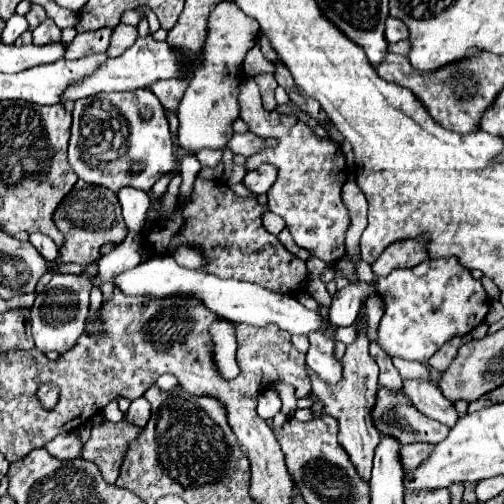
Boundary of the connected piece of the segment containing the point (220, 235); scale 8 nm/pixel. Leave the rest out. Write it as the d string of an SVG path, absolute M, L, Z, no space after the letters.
M197 178L189 204L179 204L171 218L161 218L161 202L155 206L155 210L159 222L145 234L145 260L149 256L159 256L161 252L173 254L173 250L183 242L197 242L207 256L207 266L203 270L213 272L215 276L253 282L285 294L297 294L307 280L305 262L295 258L277 240L277 236L263 228L261 218L269 208L261 206L257 198L239 198L225 182Z

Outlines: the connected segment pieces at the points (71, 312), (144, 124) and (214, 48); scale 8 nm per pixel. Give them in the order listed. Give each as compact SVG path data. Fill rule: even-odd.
M65 274L65 276L53 276L53 280L47 284L47 288L37 294L35 304L31 308L31 326L33 326L33 340L35 346L41 352L67 352L73 348L77 338L83 334L85 318L89 312L89 280L81 280L81 276Z
M143 88L137 92L111 92L77 100L69 140L69 164L81 180L89 184L101 184L113 192L119 192L123 186L133 186L143 192L149 192L163 174L179 174L167 116L157 96Z
M221 2L209 16L207 38L203 44L203 60L195 70L179 104L179 144L189 152L203 148L225 148L233 136L233 122L239 118L239 84L243 80L245 54L255 46L259 22L247 16L235 2Z

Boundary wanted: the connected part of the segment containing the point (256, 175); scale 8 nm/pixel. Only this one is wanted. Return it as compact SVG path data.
M261 164L257 170L247 172L247 176L243 178L243 184L251 190L253 196L259 196L259 194L265 194L273 186L275 178L277 178L277 168L269 164Z

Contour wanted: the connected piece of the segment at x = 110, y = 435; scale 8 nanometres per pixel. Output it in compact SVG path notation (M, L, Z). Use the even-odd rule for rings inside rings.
M127 420L113 424L103 422L93 426L89 440L83 444L81 458L99 466L103 478L113 484L119 476L121 462L125 458L125 450L133 440L141 436L141 426L135 426Z

